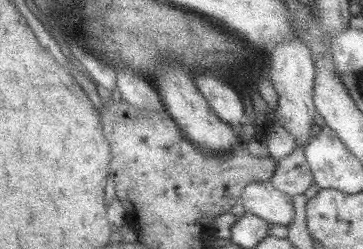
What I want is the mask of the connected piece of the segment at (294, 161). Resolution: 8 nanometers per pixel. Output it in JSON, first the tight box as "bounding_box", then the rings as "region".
{"bounding_box":[269,145,313,196],"region":[[[297,145],[289,155],[277,160],[269,182],[289,196],[303,194],[311,186],[313,176],[301,145]]]}

